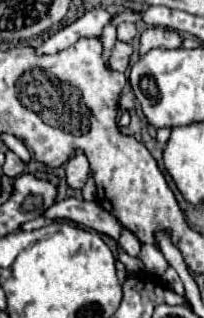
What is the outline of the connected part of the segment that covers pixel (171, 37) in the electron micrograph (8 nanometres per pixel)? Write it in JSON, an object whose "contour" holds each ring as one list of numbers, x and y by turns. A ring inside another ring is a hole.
{"contour":[[155,26,155,28,147,28,141,34,141,54,153,48,179,48,181,44,183,44,183,38,179,36,179,32,169,28]]}

